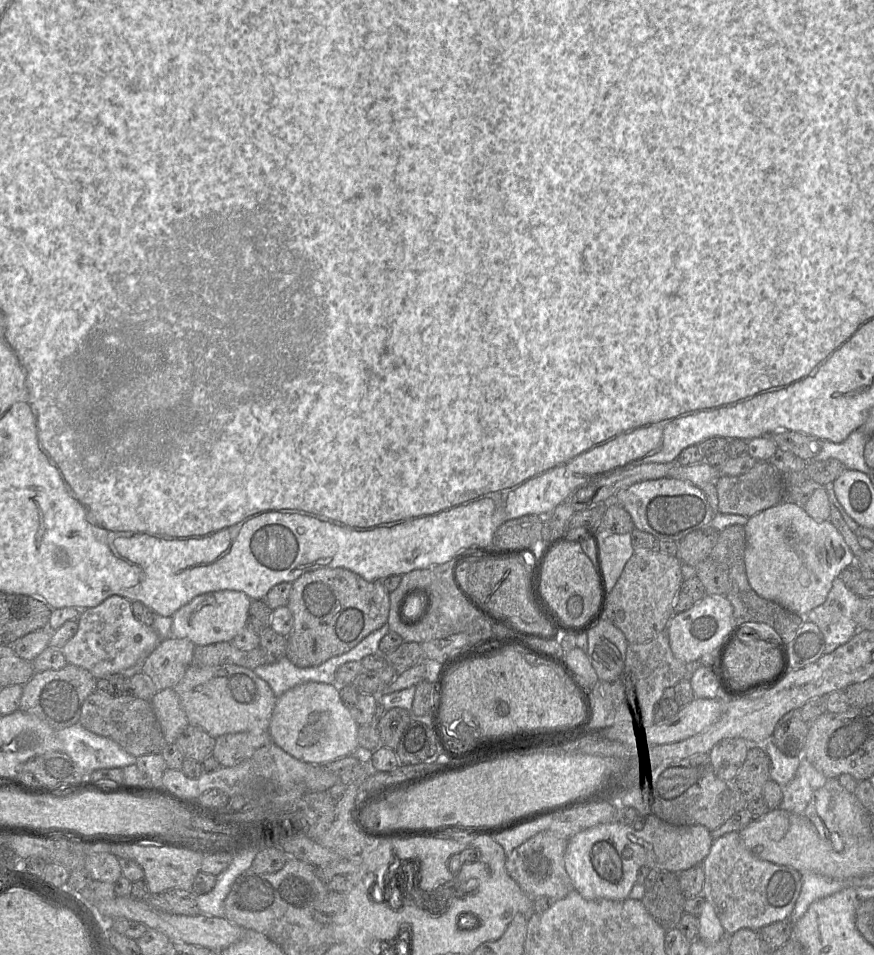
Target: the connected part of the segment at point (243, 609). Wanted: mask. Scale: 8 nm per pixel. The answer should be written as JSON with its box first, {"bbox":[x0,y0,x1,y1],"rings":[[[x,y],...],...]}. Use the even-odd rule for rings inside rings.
{"bbox":[171,590,251,646],"rings":[[[220,590],[201,594],[171,616],[171,637],[189,639],[195,646],[231,642],[246,627],[251,602],[242,591]]]}

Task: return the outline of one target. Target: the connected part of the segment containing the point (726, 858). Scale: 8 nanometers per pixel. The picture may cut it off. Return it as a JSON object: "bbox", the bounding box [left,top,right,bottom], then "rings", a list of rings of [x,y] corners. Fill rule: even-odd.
{"bbox":[701,832,802,935],"rings":[[[739,832],[714,839],[702,866],[705,881],[701,896],[712,904],[722,927],[730,935],[740,929],[758,931],[769,924],[789,919],[801,893],[802,874],[798,870],[755,857],[743,844]]]}

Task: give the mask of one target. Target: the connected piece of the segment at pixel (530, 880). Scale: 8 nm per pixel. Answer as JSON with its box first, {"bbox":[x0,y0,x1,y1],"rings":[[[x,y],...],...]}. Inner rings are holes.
{"bbox":[505,832,574,901],"rings":[[[540,832],[515,848],[505,860],[508,875],[532,900],[548,897],[553,901],[563,899],[574,887],[564,866],[564,854],[568,840],[552,832]]]}

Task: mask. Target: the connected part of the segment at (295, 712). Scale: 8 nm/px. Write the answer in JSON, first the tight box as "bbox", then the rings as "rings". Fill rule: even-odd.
{"bbox":[268,682,359,765],"rings":[[[307,682],[277,698],[268,732],[273,743],[296,759],[326,765],[359,751],[358,728],[350,709],[343,704],[335,683]]]}

